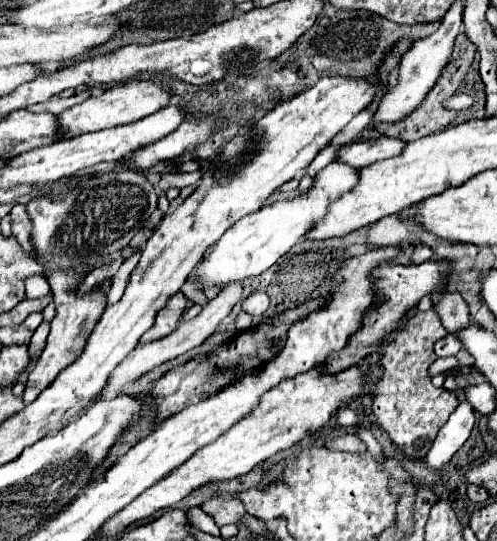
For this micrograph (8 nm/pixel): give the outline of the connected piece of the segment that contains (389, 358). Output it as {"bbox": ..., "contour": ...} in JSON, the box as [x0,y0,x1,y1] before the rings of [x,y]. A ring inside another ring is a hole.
{"bbox":[372,311,458,459],"contour":[[[418,311],[394,339],[380,347],[380,377],[372,389],[372,411],[380,427],[388,431],[390,439],[408,457],[422,459],[432,447],[432,441],[436,439],[444,421],[458,407],[458,397],[444,387],[434,387],[428,375],[428,367],[436,361],[434,343],[444,335],[446,331],[442,329],[442,323],[434,311]]]}

